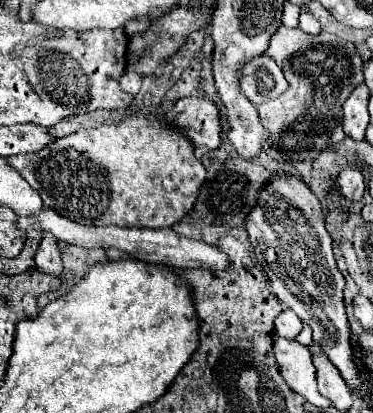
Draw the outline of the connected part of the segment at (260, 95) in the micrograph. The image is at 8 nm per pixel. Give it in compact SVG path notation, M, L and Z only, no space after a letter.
M266 53L254 57L246 63L240 75L240 91L254 103L260 105L284 93L288 83L284 79L282 69L274 63L272 57Z

